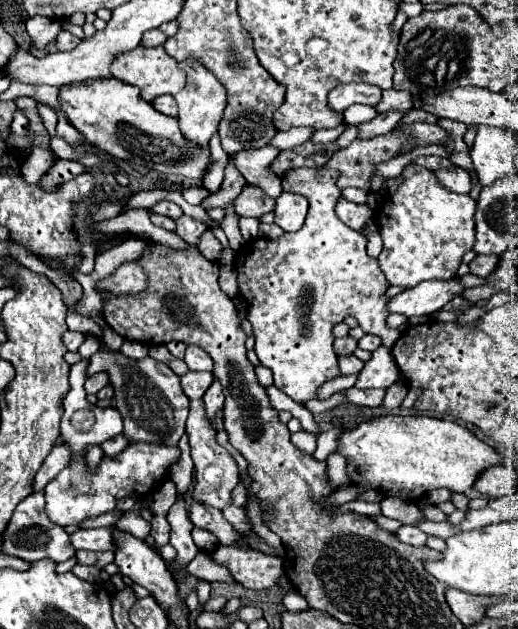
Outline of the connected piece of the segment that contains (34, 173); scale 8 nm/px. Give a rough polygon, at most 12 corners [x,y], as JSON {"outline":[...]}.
{"outline":[[32,147],[21,166],[29,184],[37,183],[55,163],[53,154]]}

